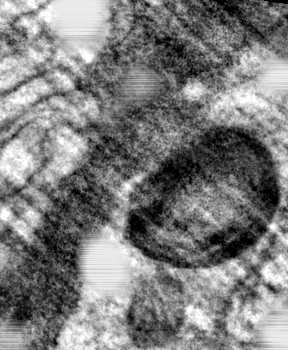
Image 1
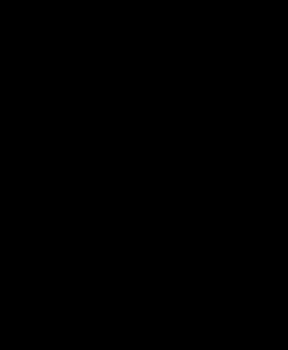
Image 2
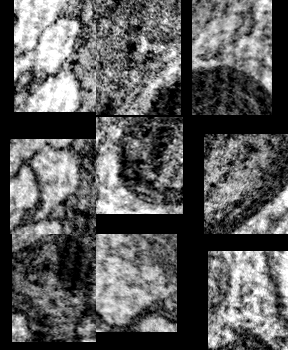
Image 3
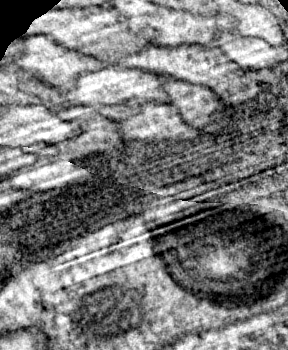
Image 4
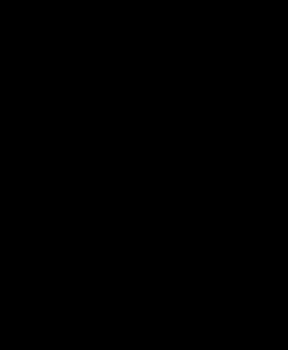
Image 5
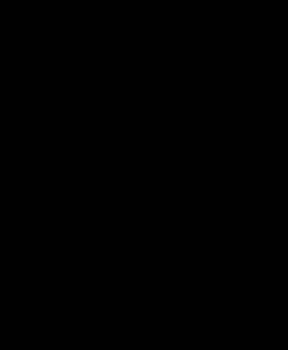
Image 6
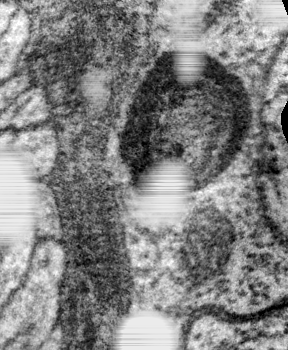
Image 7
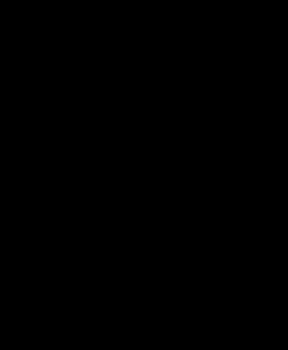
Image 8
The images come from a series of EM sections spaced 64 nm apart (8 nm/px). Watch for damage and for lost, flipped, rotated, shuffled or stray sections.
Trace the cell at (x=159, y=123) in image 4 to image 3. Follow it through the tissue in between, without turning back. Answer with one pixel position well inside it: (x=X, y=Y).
(x=58, y=172)

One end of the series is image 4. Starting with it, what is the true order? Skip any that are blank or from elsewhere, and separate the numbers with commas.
4, 7, 1, 3

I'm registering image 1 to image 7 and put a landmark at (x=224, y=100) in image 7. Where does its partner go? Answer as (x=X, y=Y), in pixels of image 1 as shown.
(x=252, y=206)

